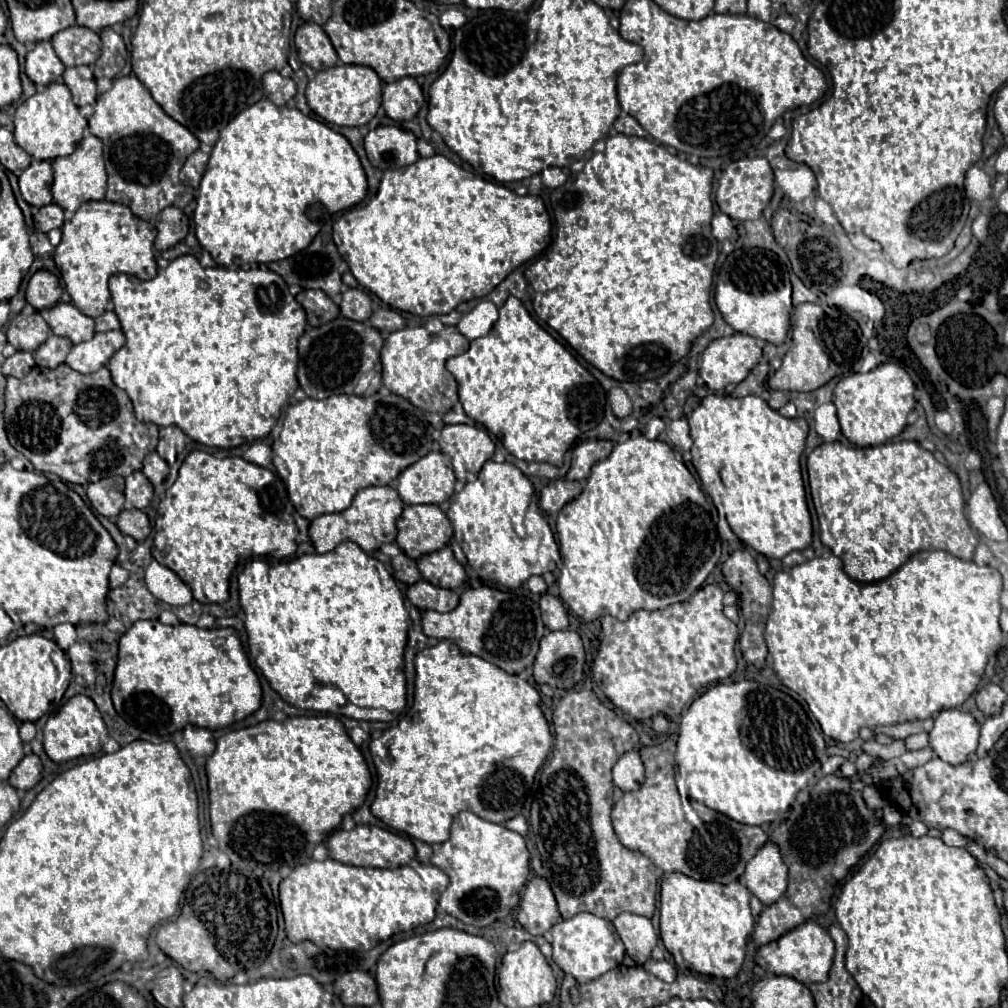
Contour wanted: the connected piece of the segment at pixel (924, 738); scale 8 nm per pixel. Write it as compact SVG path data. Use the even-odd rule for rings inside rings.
M914 734L914 736L906 738L908 750L918 750L918 748L926 748L926 746L928 746L928 734Z

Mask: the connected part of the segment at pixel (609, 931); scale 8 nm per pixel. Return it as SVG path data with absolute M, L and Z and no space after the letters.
M582 912L570 920L560 920L552 926L552 946L554 946L554 962L570 976L574 976L580 984L592 982L604 972L622 964L624 944L610 920L594 916L590 912Z

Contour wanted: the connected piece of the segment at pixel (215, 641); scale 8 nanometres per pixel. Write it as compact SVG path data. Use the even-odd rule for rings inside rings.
M158 620L134 622L132 628L120 638L118 666L112 690L116 712L138 730L158 736L170 736L172 732L182 730L186 724L218 730L254 714L262 704L262 686L236 634L238 632L234 628L202 630L190 624L166 626Z

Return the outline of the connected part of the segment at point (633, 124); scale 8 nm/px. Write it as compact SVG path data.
M620 114L618 120L614 122L614 130L616 132L622 132L626 136L648 136L646 130L630 114Z

